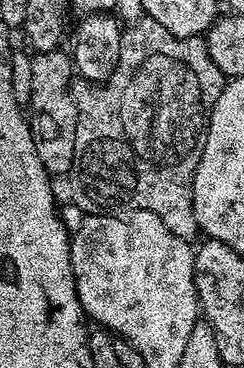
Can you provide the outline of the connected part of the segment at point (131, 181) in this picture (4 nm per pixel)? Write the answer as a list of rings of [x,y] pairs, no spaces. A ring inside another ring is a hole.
[[[142,16],[138,21],[128,24],[123,30],[121,39],[121,55],[117,59],[117,67],[113,75],[105,82],[96,84],[93,81],[86,81],[83,77],[76,76],[71,82],[71,94],[75,100],[75,106],[79,114],[77,115],[77,135],[75,136],[75,154],[69,180],[71,180],[70,200],[77,207],[83,209],[87,215],[119,215],[124,211],[132,209],[144,209],[153,211],[181,239],[194,242],[195,236],[200,236],[201,230],[197,219],[193,215],[193,203],[191,202],[191,184],[197,163],[201,159],[203,150],[203,136],[207,128],[207,121],[211,118],[211,109],[217,103],[221,95],[225,78],[223,72],[209,59],[206,40],[202,36],[198,37],[175,37],[161,23],[157,23],[149,16]]]

